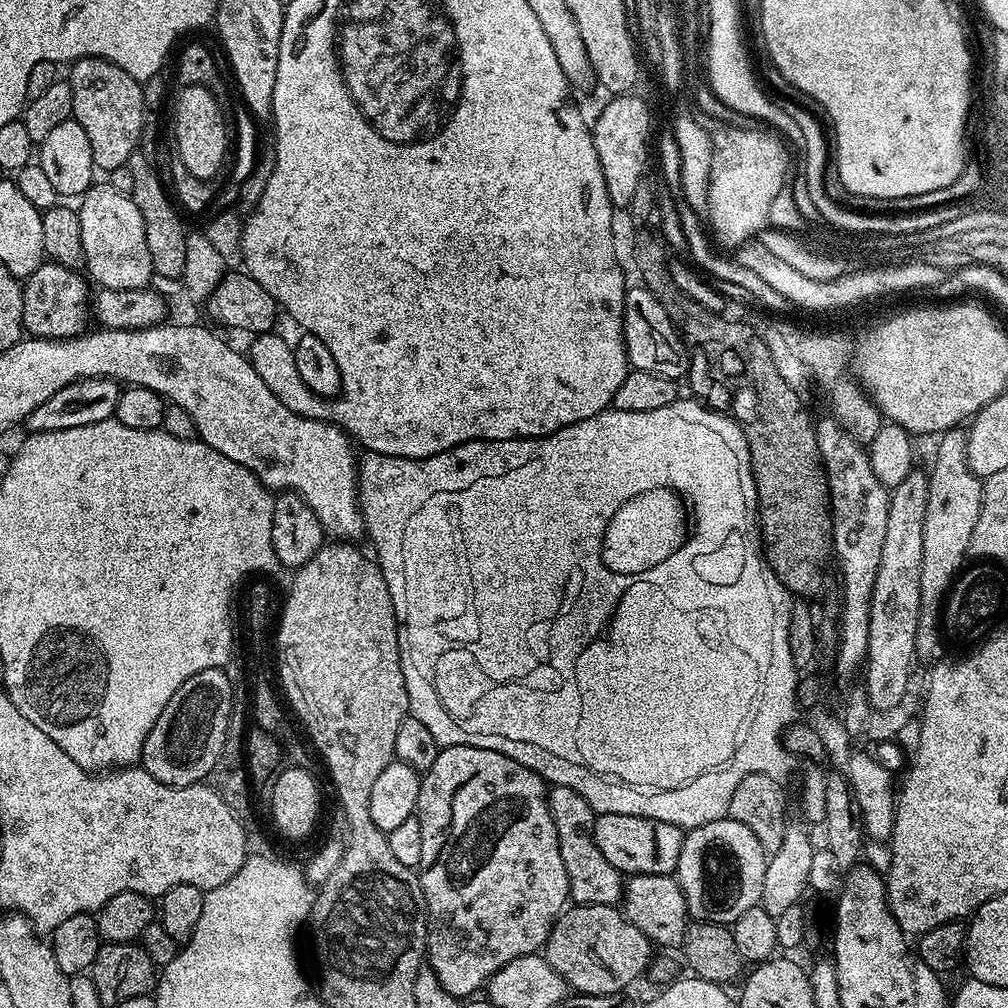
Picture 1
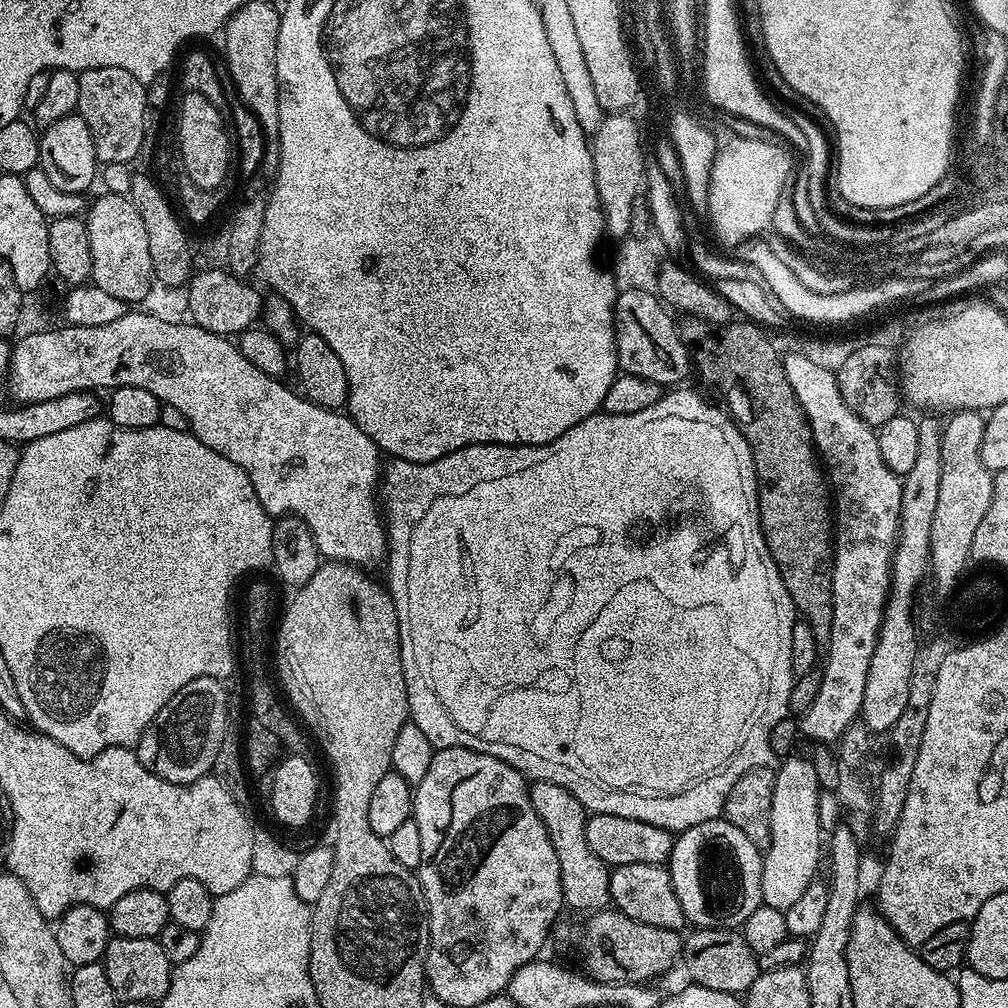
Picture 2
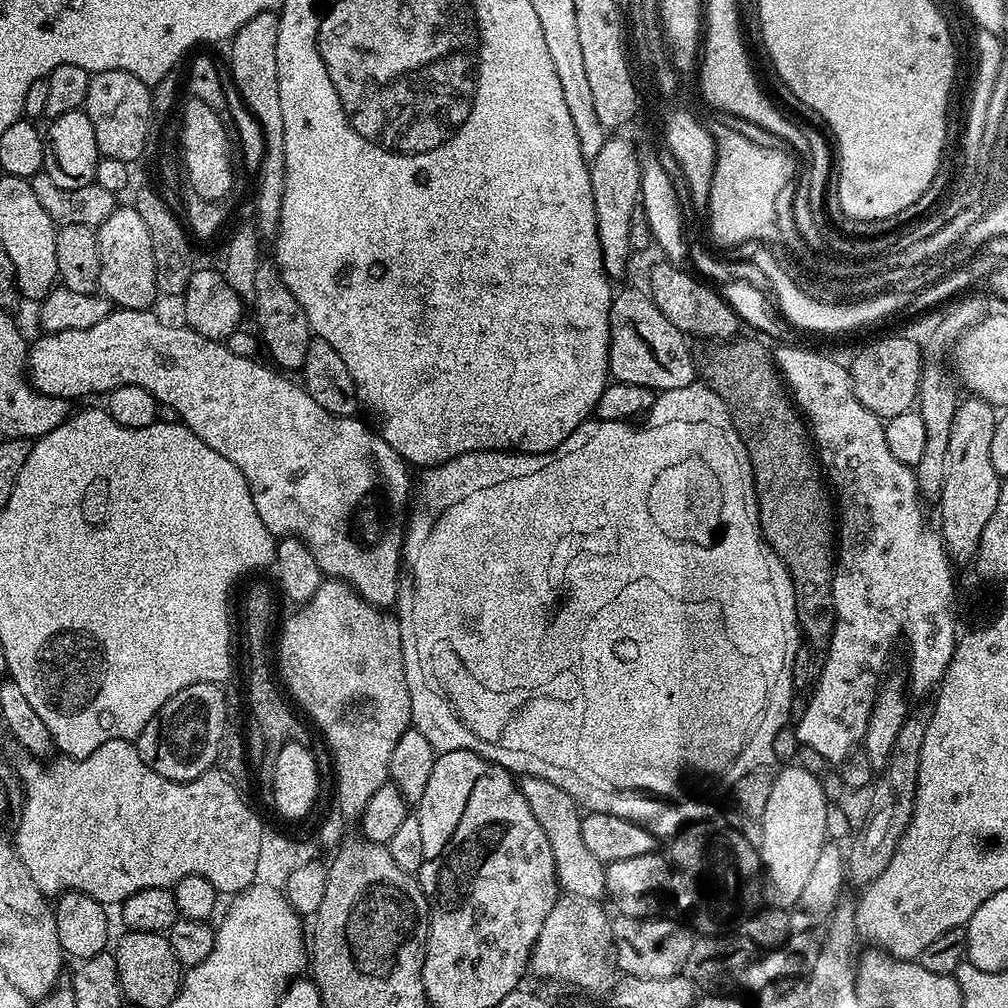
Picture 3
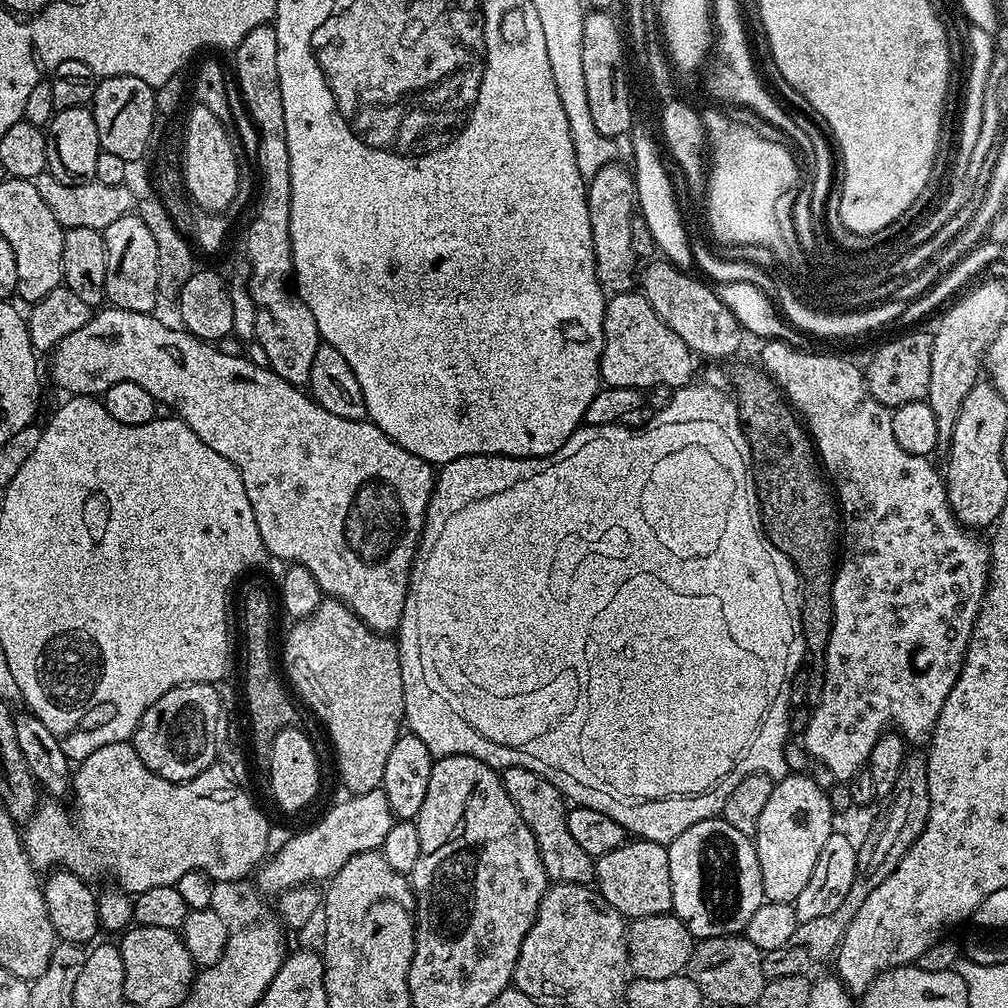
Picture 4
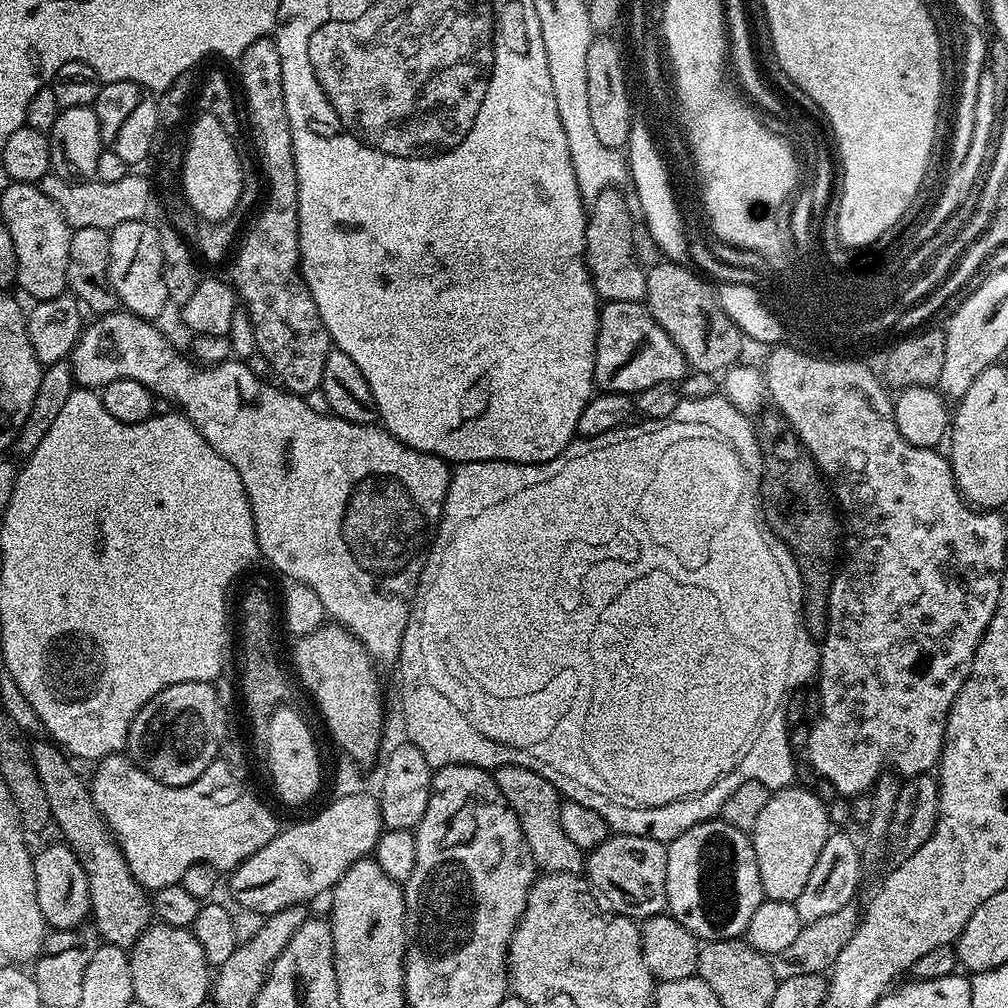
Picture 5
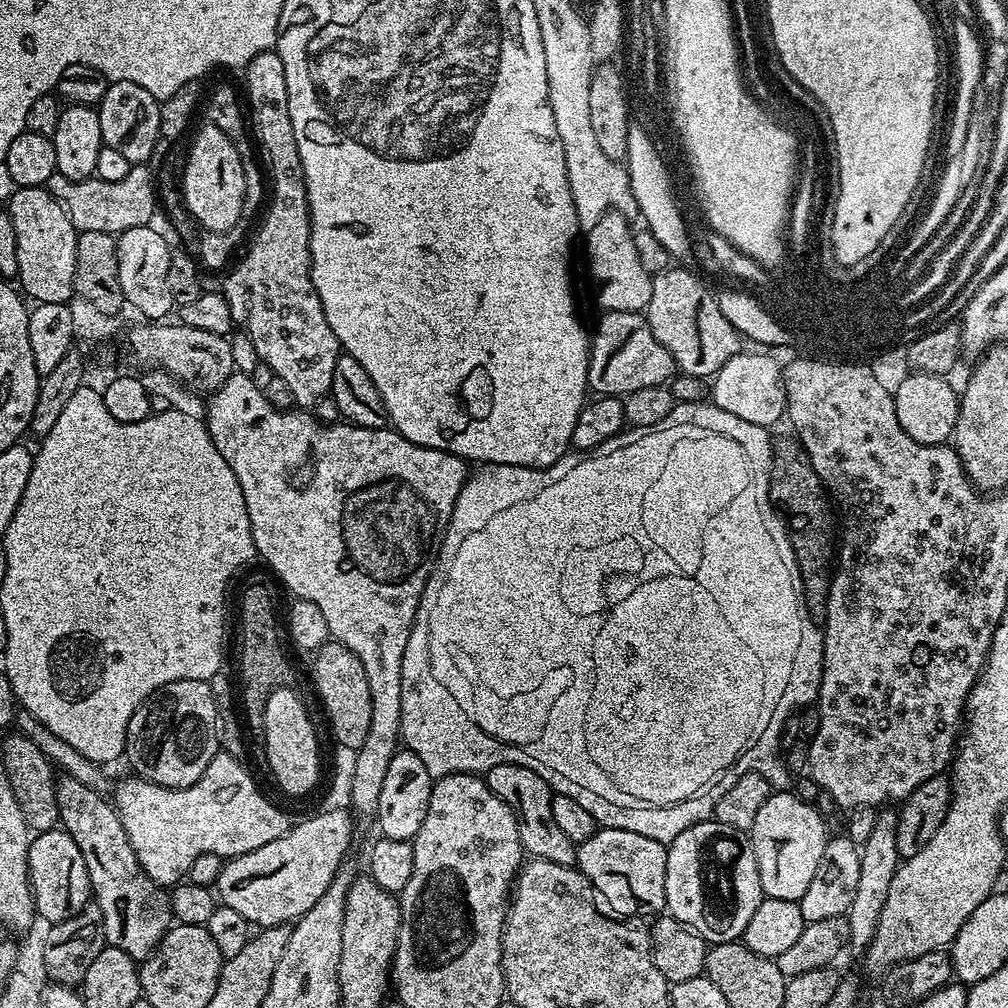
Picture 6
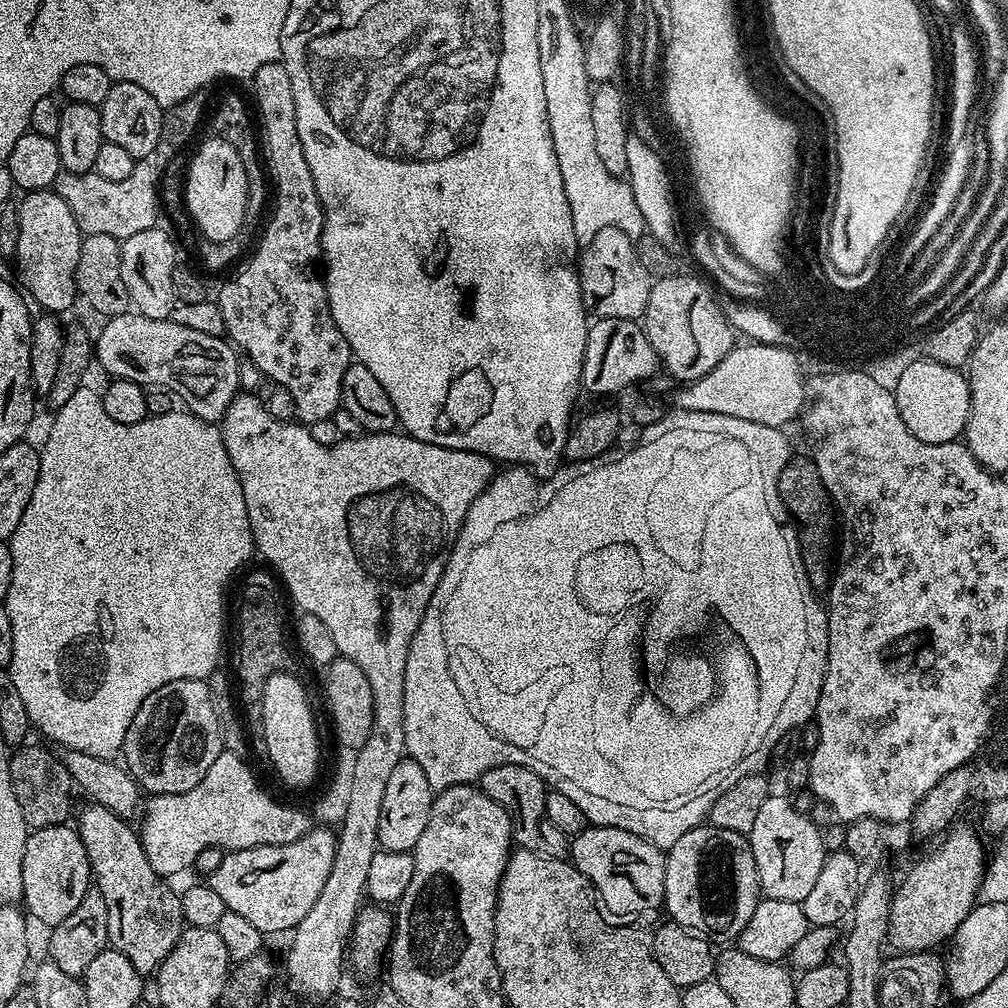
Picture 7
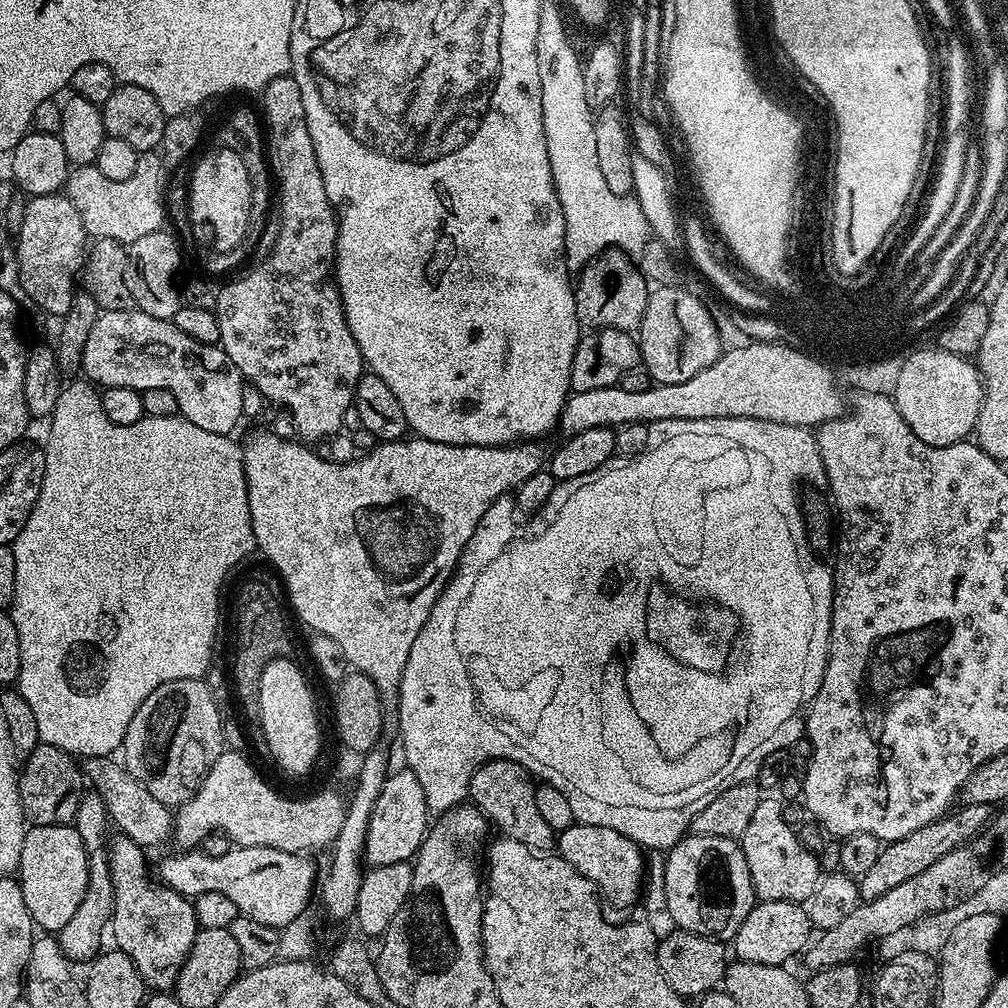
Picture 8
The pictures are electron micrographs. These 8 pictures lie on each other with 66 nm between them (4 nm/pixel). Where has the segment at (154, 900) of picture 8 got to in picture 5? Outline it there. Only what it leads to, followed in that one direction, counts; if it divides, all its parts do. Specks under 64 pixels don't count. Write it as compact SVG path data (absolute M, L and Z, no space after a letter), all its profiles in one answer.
M33 739L30 747L34 770L38 770L38 779L42 781L46 798L50 801L51 823L60 827L60 832L64 835L61 836L63 843L76 853L88 875L92 903L90 916L93 921L96 919L94 927L103 943L117 944L125 950L131 949L137 938L153 923L153 901L134 878L134 874L130 874L124 852L116 843L104 816L96 808L91 787L76 773L77 765L51 739Z

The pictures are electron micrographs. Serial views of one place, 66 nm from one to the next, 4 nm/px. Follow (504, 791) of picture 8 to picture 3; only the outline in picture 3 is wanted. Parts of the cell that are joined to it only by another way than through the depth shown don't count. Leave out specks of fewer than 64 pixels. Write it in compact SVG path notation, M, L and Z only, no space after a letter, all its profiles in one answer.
M524 776L519 781L520 792L530 805L534 818L538 818L538 826L546 833L550 842L550 851L554 854L554 870L556 883L560 886L561 893L586 898L587 900L603 901L606 896L606 866L582 843L580 826L581 809L576 799L562 786L554 786L554 782L546 782L546 778L537 776Z

